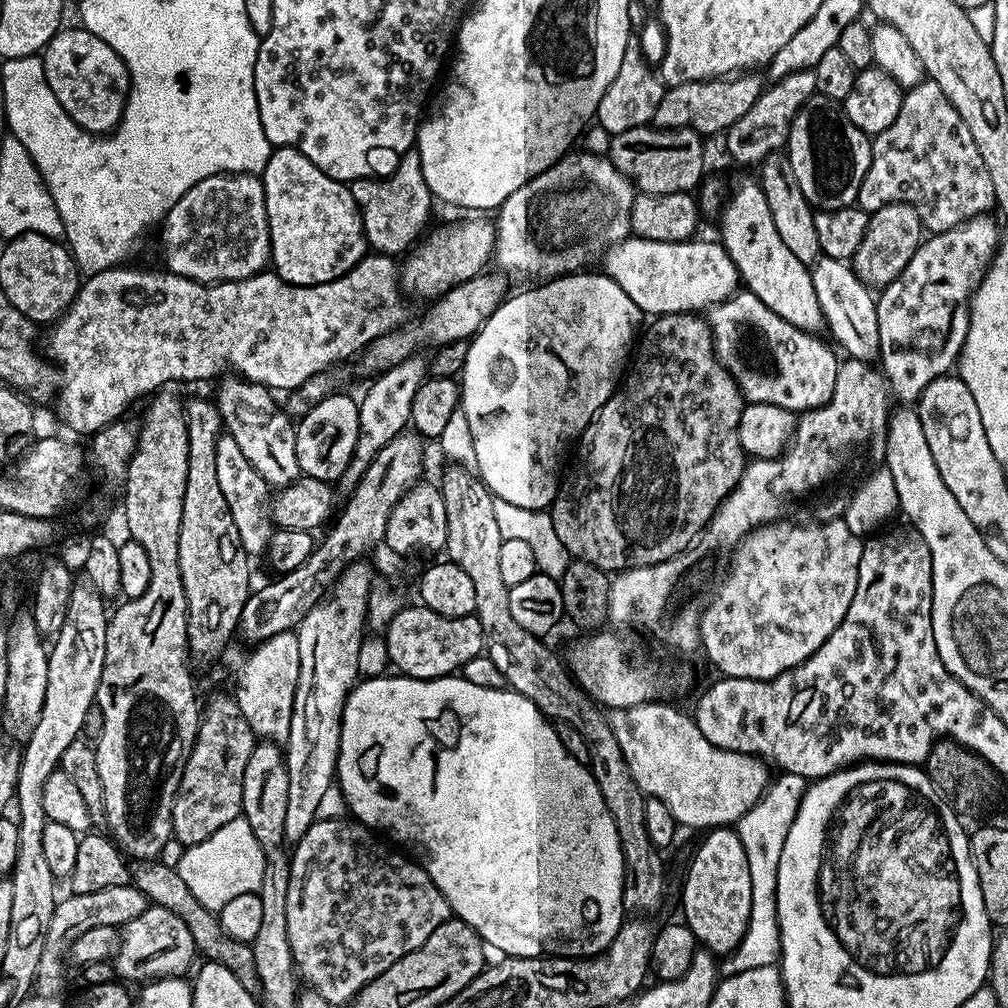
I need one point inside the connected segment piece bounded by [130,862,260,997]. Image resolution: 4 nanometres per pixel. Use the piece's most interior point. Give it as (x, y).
(160, 884)

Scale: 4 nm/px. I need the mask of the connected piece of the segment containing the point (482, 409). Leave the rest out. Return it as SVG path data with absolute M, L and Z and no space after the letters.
M581 270L567 276L557 276L547 282L537 283L537 288L528 288L517 296L509 295L503 299L500 305L490 314L488 320L477 330L476 334L469 339L469 352L462 375L459 377L460 405L466 412L466 419L470 424L470 435L474 442L474 452L477 455L475 471L481 480L492 492L493 497L505 499L515 506L526 506L530 510L544 510L555 500L558 491L558 476L556 480L556 459L560 451L567 444L575 445L580 435L586 430L586 426L600 413L600 408L611 398L616 391L622 377L626 372L626 365L630 360L630 349L634 344L632 331L641 327L642 313L633 299L618 282L612 281L605 274L596 270Z

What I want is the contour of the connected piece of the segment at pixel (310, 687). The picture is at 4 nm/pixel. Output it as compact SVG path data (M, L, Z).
M357 558L347 564L344 573L330 589L330 598L315 604L295 628L298 638L298 690L294 694L294 714L290 734L283 741L284 761L290 778L286 802L285 841L295 846L316 820L317 807L325 791L334 785L340 723L344 721L344 703L358 683L359 648L366 637L368 595L374 583L372 568Z

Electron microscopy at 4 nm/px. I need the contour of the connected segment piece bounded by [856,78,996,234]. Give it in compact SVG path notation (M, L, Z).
M926 78L918 86L907 89L898 118L894 118L886 130L875 133L870 170L866 170L866 178L862 178L856 204L869 214L882 210L884 204L909 204L918 210L921 225L932 234L950 230L996 208L994 182L990 182L986 162L982 162L982 154L978 154L978 146L974 146L970 129L966 122L962 122L958 110L954 110L950 98L942 94L942 86L938 86L938 82Z

